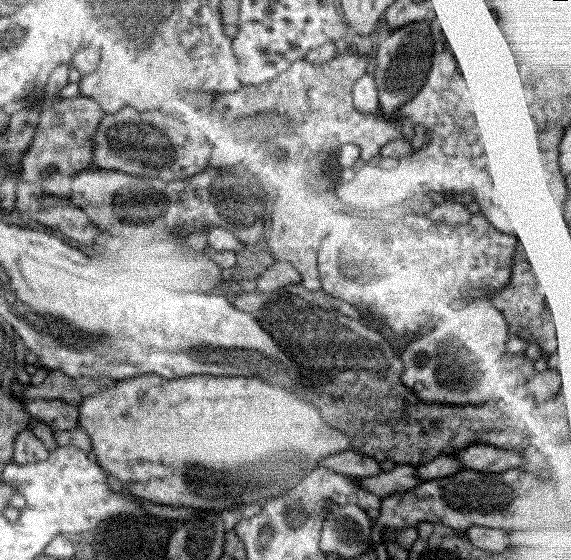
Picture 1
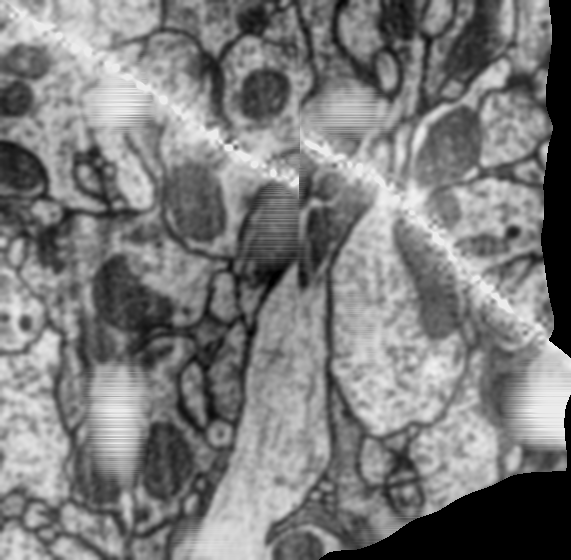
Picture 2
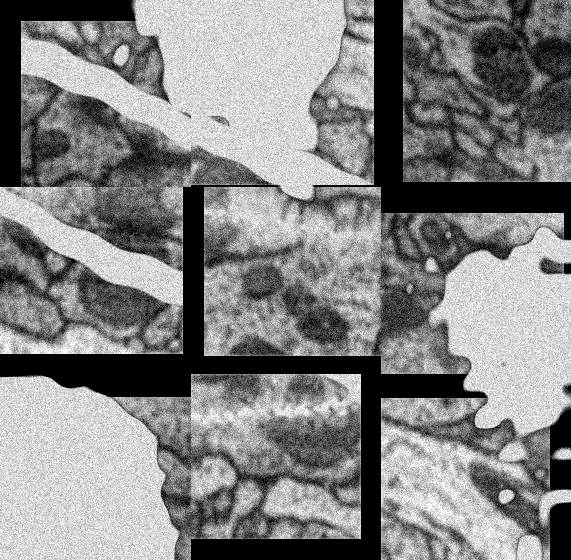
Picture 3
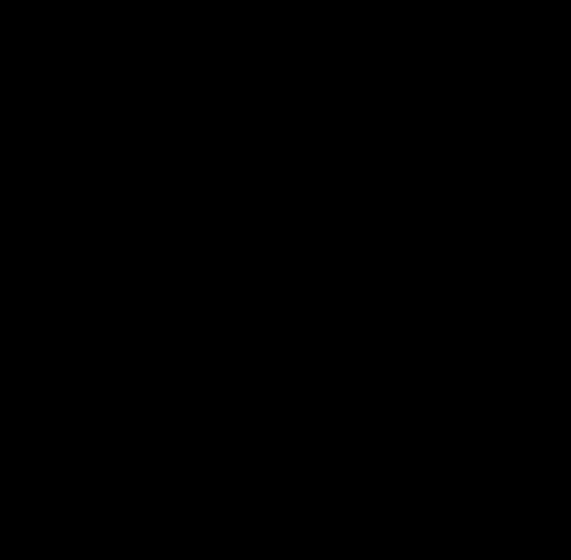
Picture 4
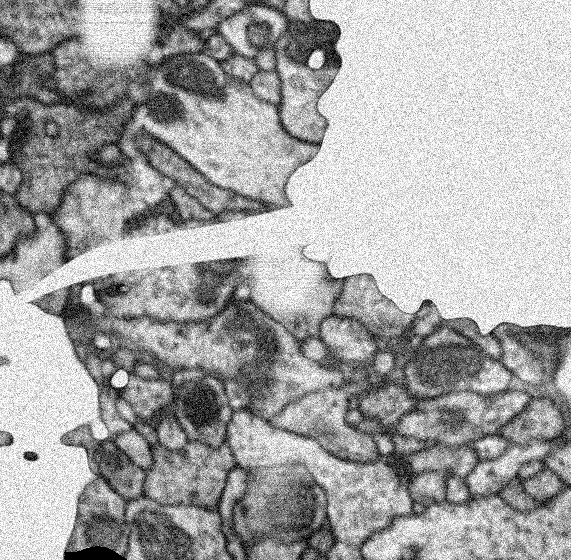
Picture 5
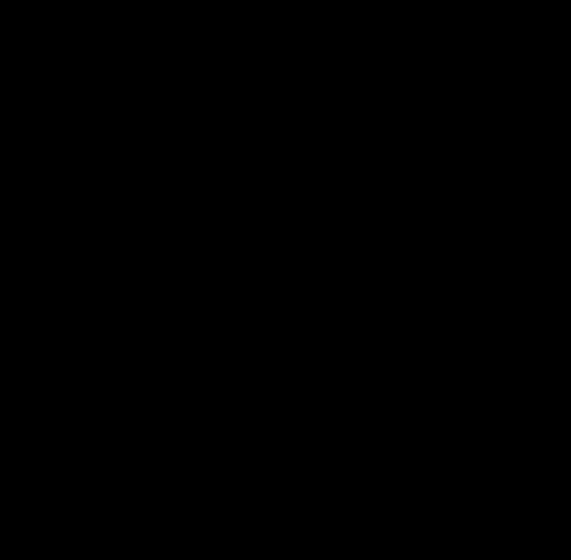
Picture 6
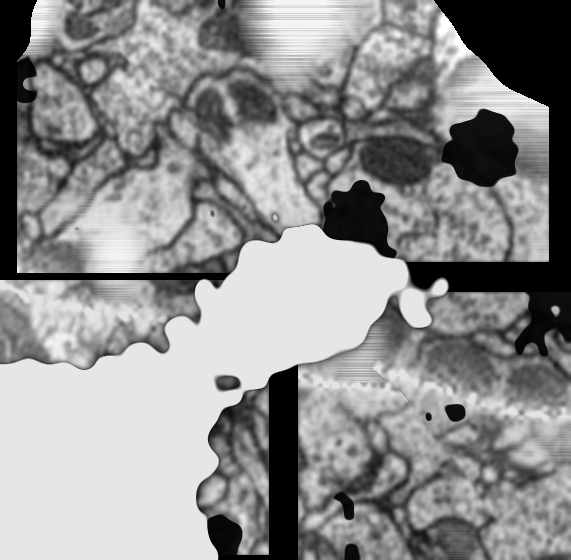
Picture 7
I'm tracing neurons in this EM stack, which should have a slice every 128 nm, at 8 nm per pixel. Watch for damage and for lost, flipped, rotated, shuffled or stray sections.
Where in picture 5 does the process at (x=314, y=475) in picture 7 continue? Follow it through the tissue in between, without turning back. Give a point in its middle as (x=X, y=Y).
(x=314, y=350)

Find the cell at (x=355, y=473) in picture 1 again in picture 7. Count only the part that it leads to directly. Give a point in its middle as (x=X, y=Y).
(x=316, y=189)

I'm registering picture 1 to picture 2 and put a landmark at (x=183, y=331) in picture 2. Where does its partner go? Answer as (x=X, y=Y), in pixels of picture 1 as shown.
(x=253, y=234)

